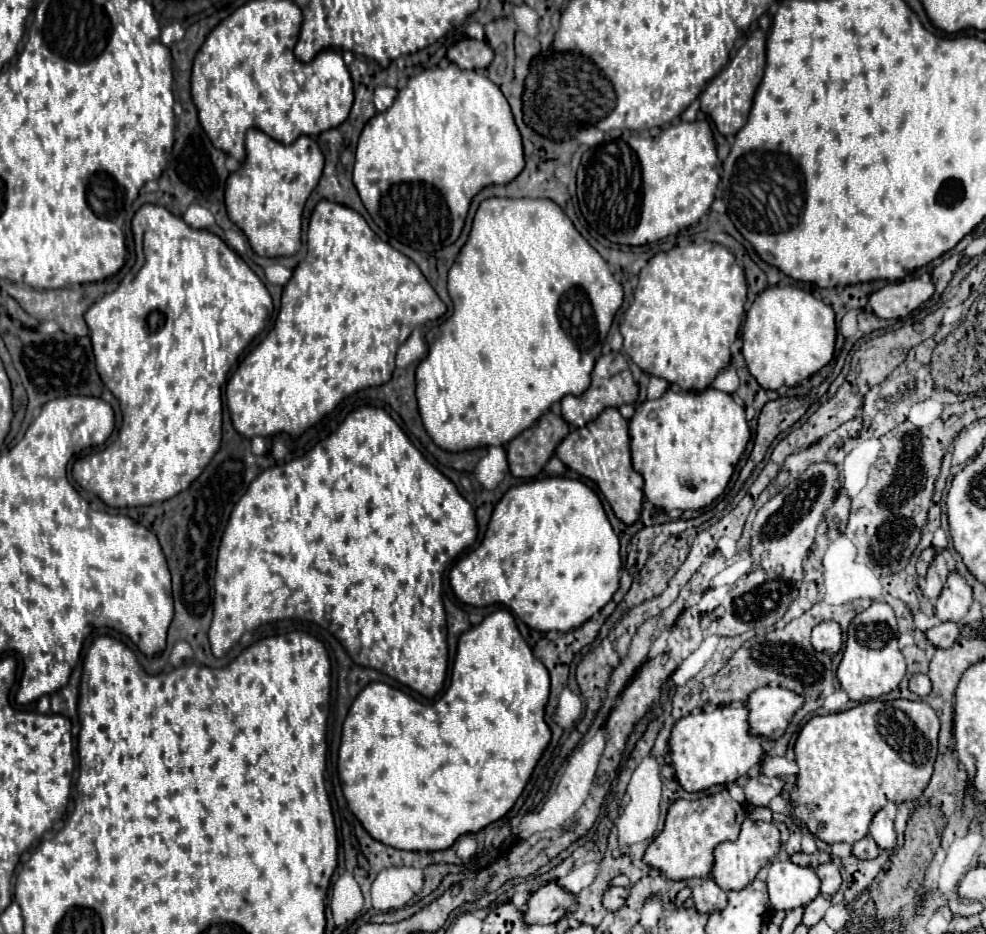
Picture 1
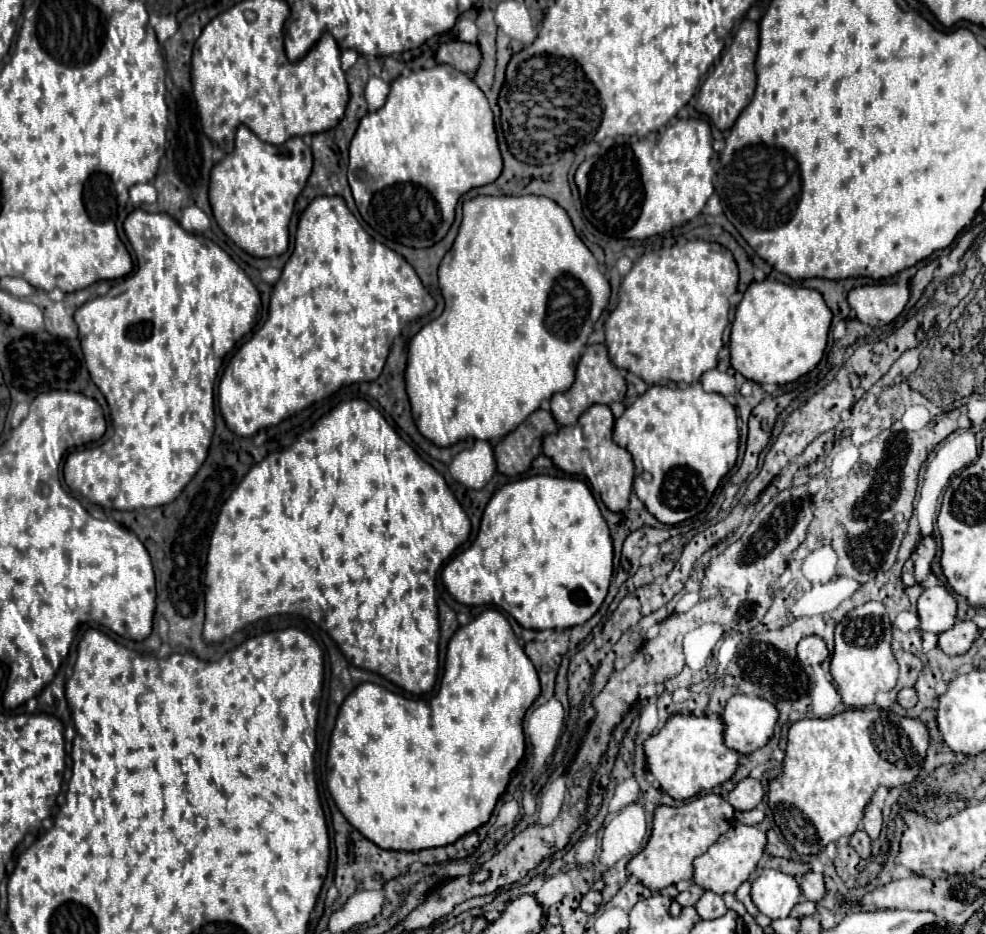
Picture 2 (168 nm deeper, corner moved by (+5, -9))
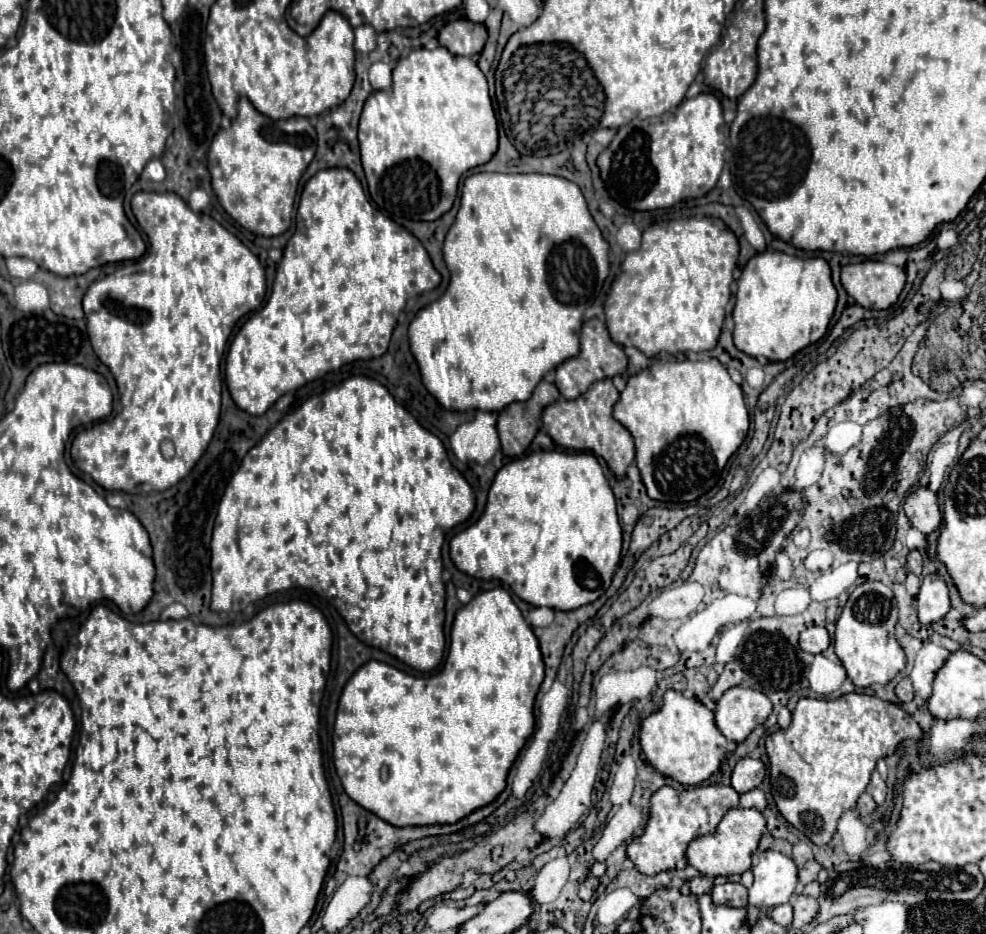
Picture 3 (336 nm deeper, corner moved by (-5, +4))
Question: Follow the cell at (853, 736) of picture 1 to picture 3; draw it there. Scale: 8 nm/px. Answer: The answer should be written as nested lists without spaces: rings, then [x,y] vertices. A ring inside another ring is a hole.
[[[847,693],[839,699],[801,697],[793,709],[793,719],[787,729],[779,729],[765,739],[769,755],[769,777],[773,783],[773,799],[779,813],[795,829],[805,833],[815,845],[827,845],[835,833],[835,825],[843,811],[855,809],[859,795],[867,789],[877,759],[891,755],[901,741],[925,737],[919,725],[907,713],[889,701],[863,693]]]

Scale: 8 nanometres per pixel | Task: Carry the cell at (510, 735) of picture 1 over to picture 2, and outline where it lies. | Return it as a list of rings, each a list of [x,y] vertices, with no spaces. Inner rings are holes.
[[[485,610],[473,622],[469,622],[467,626],[461,626],[453,634],[453,638],[449,640],[445,674],[441,678],[439,694],[433,698],[431,704],[423,702],[423,700],[409,700],[405,696],[393,694],[393,692],[389,692],[389,690],[385,690],[377,684],[371,684],[371,682],[365,682],[365,684],[357,686],[355,692],[351,692],[345,698],[345,702],[339,710],[339,716],[337,716],[337,724],[335,724],[333,734],[331,734],[331,746],[329,746],[329,754],[327,754],[327,786],[329,786],[329,792],[333,794],[333,800],[335,800],[337,808],[349,820],[351,826],[355,826],[365,838],[369,838],[373,844],[381,846],[383,850],[419,852],[419,850],[427,850],[427,848],[439,848],[439,846],[455,844],[467,832],[473,832],[473,830],[481,828],[483,824],[487,824],[487,820],[493,814],[493,808],[495,808],[497,800],[505,794],[505,790],[509,786],[511,772],[525,758],[523,716],[525,716],[527,708],[537,700],[539,692],[541,692],[541,686],[539,686],[537,670],[531,664],[531,660],[525,656],[523,648],[517,644],[517,638],[515,638],[507,618],[497,610]]]

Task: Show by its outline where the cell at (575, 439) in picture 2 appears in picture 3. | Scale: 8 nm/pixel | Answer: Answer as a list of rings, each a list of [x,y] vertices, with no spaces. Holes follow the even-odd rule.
[[[601,379],[595,381],[583,395],[577,399],[557,399],[551,405],[547,405],[541,413],[543,429],[551,435],[551,439],[567,449],[575,451],[589,451],[597,457],[603,457],[609,465],[609,469],[617,477],[625,477],[627,467],[635,459],[635,447],[631,433],[613,417],[613,405],[619,399],[619,391],[615,389],[613,381]]]

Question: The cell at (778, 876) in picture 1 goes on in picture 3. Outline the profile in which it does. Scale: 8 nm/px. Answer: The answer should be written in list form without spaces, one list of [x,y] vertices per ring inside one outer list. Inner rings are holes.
[[[763,851],[753,865],[755,881],[749,889],[749,905],[769,909],[787,903],[797,887],[797,867],[779,851]]]

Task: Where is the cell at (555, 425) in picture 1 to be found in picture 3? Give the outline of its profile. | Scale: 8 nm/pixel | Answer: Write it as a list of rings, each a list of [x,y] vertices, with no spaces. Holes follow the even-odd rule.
[[[545,379],[535,387],[531,399],[525,403],[511,403],[497,417],[497,433],[501,439],[501,451],[507,457],[519,457],[531,445],[535,433],[539,431],[541,411],[555,399],[559,399],[559,391],[553,383]]]

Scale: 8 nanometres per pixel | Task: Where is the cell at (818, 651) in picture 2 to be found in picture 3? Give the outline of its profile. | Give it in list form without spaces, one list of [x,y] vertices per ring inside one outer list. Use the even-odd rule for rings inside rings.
[[[809,627],[799,635],[799,647],[807,653],[823,653],[829,647],[829,633],[825,627]]]

